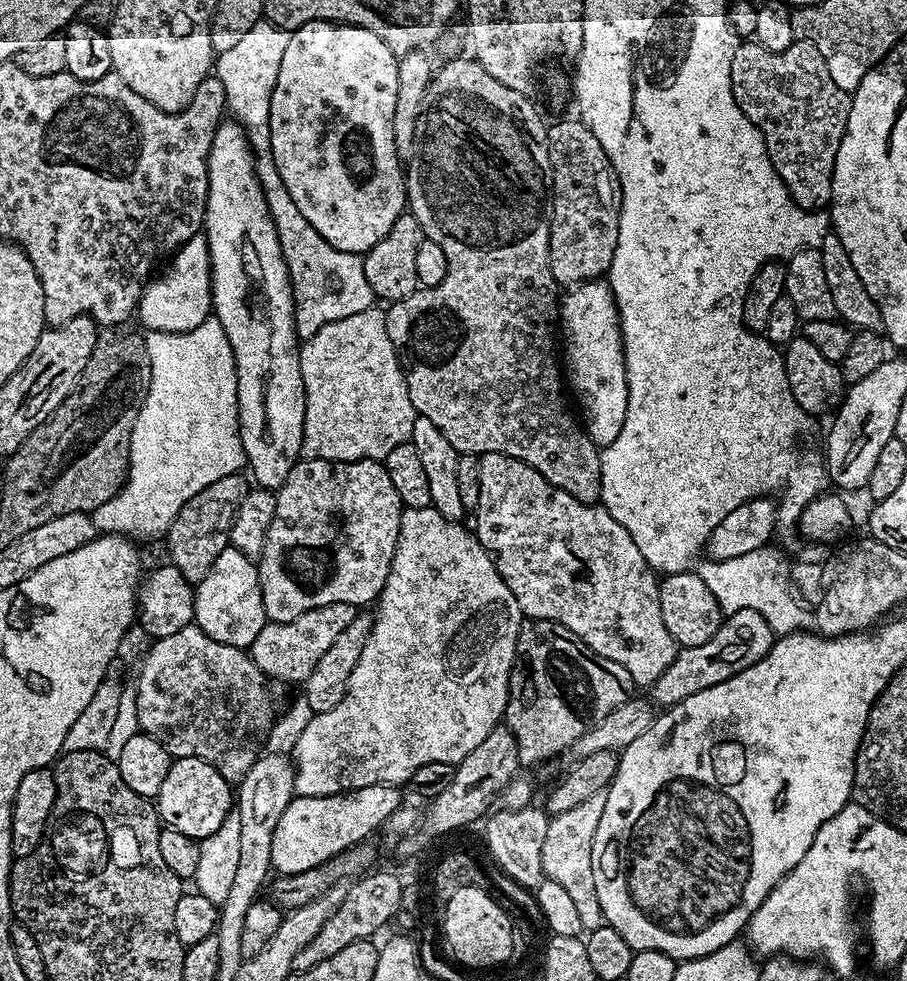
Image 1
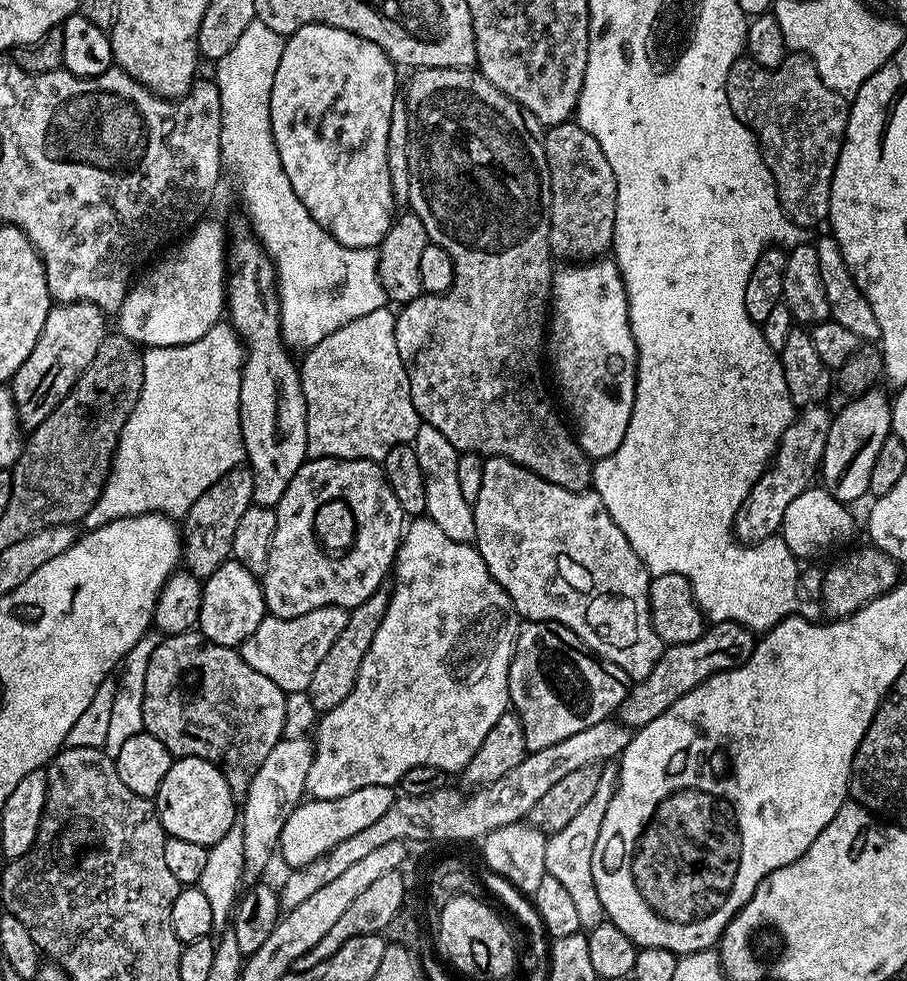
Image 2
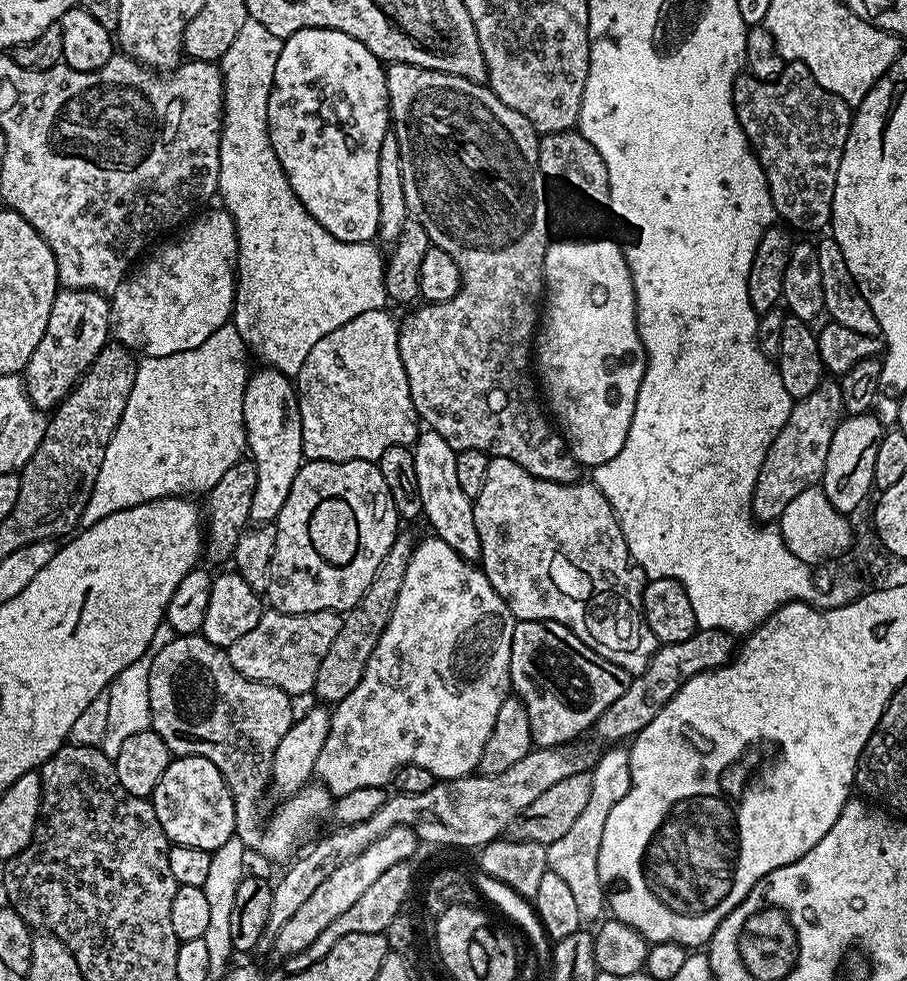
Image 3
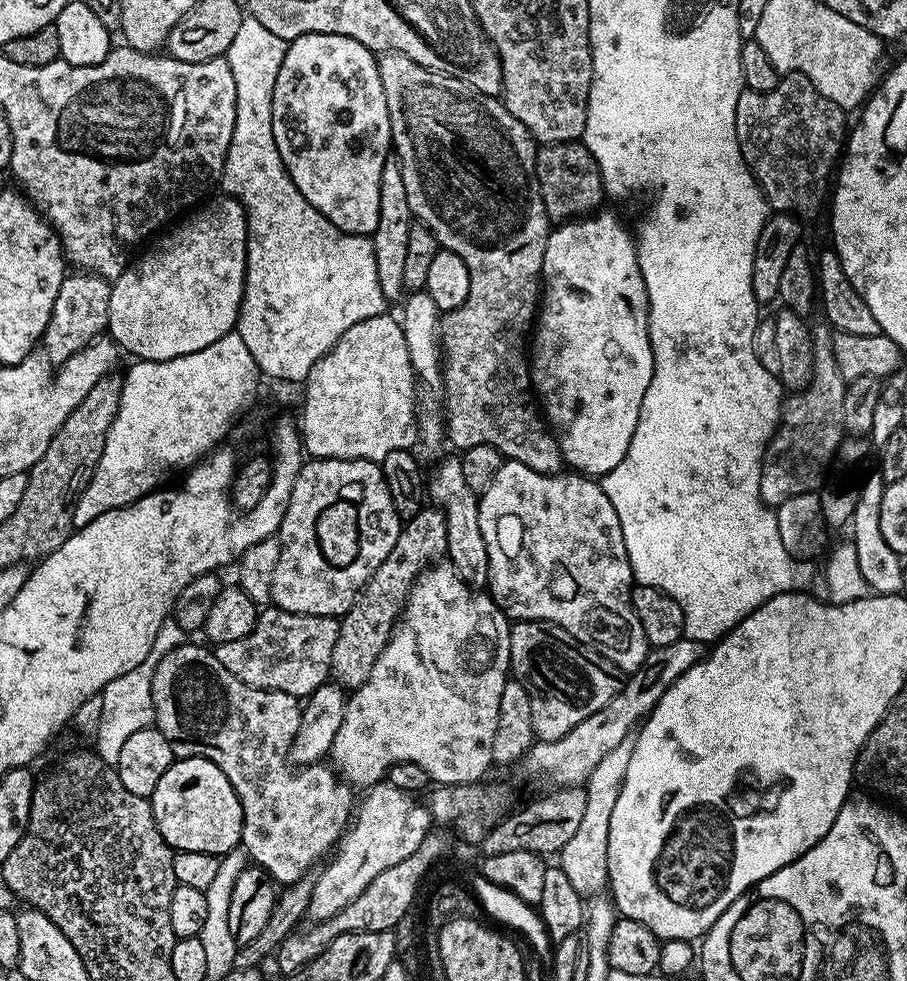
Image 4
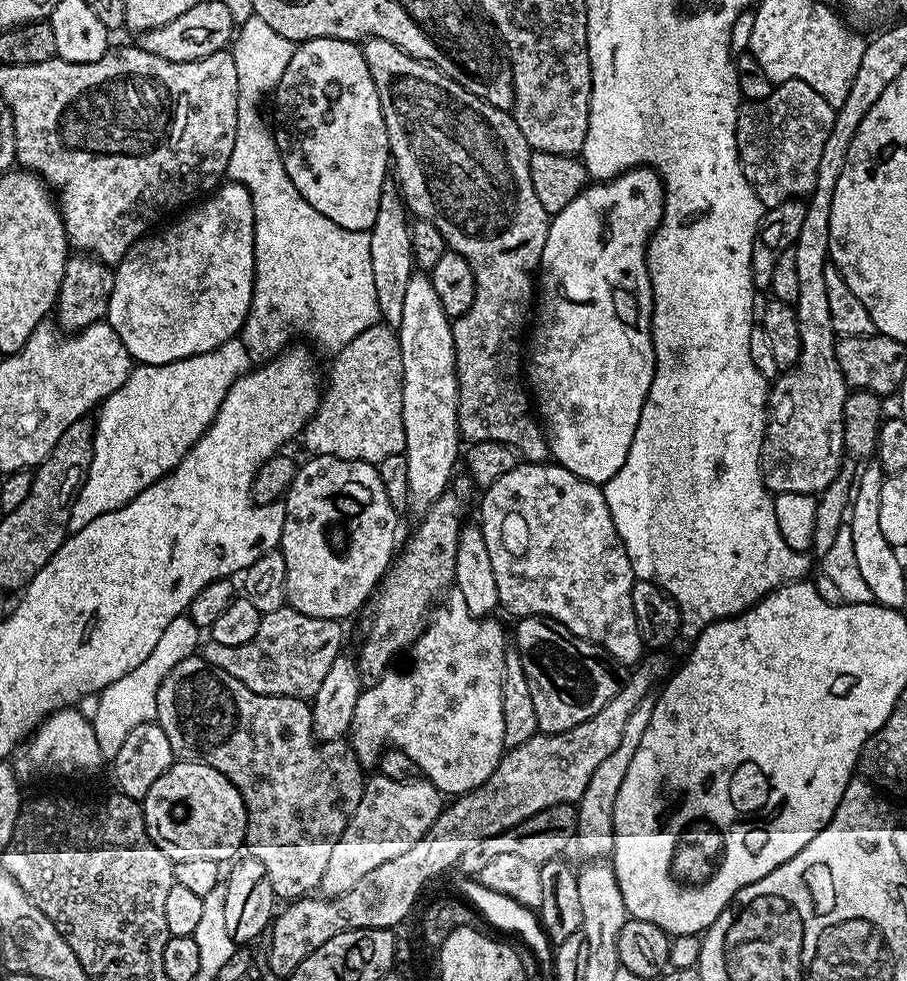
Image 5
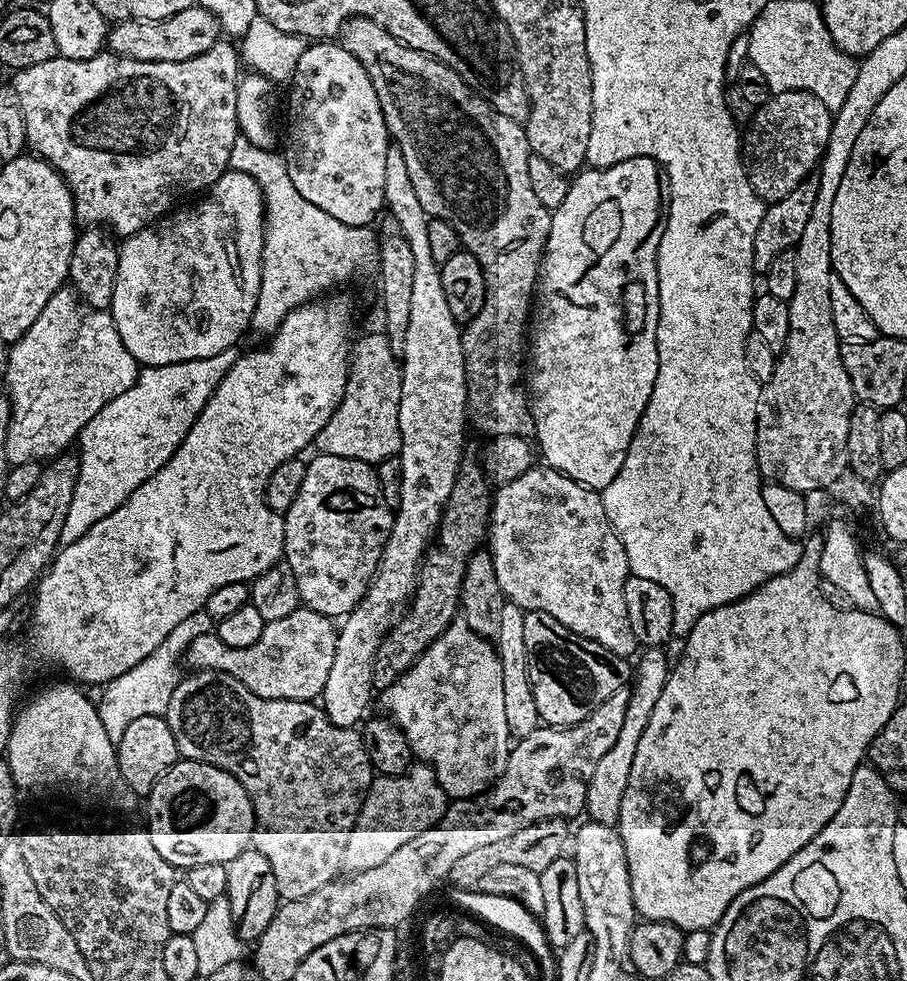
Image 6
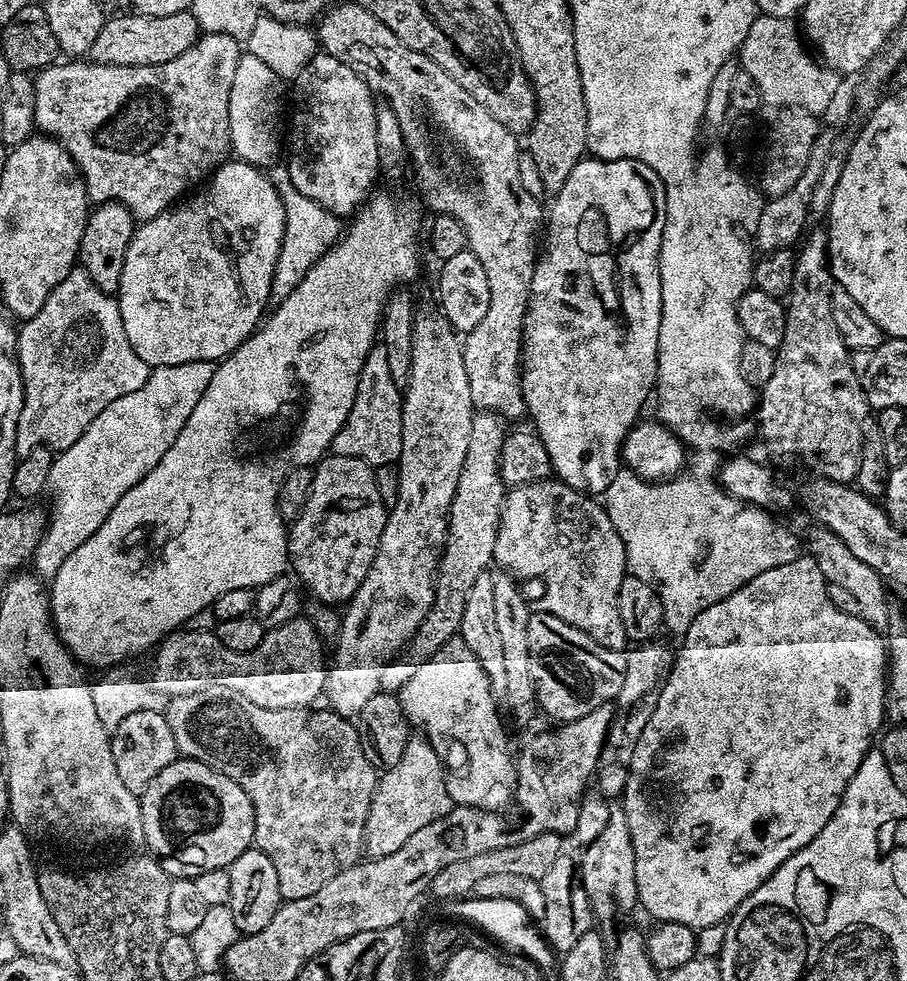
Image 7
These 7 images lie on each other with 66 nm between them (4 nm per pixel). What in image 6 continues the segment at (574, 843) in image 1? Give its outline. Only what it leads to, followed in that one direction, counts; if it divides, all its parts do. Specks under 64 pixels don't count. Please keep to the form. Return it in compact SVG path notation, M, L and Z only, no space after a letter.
M663 647L649 648L641 651L635 661L637 664L634 664L634 679L630 684L630 702L626 706L626 718L622 721L622 730L614 741L614 746L606 750L604 757L598 761L598 766L594 766L594 774L590 774L588 779L584 803L588 820L596 820L599 824L615 825L620 819L622 798L630 782L630 766L634 766L634 750L638 750L642 730L646 730L646 722L650 722L650 714L654 714L658 694L662 694L662 686L666 686L668 681L670 660L664 657L664 651Z

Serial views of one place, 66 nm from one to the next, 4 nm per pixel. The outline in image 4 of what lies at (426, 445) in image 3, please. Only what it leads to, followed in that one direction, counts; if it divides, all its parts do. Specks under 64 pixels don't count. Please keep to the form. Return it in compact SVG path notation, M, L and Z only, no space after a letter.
M452 454L436 468L436 473L431 473L426 484L426 492L431 503L443 512L446 518L446 534L448 542L447 559L458 570L458 574L471 588L480 590L488 582L488 555L486 542L482 538L482 530L478 526L478 506L480 501L477 493L466 486L466 478L462 478L462 462L460 456Z

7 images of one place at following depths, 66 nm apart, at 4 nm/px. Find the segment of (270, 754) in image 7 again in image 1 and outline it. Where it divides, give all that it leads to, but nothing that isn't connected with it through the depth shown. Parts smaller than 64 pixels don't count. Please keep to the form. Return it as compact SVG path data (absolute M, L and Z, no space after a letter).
M195 623L187 624L174 634L166 634L161 640L152 640L150 646L152 649L140 664L140 677L134 680L139 731L162 742L172 757L198 758L214 766L229 784L239 785L246 770L250 770L257 756L261 755L265 737L274 721L272 704L268 701L269 681L264 672L258 670L245 649L226 646L226 642L214 642L214 638L197 628Z

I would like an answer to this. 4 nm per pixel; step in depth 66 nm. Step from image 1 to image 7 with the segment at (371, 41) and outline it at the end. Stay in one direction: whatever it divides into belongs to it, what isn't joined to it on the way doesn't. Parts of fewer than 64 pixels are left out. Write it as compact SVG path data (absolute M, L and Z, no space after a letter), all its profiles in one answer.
M327 54L310 58L290 88L290 127L286 132L286 167L290 182L294 182L306 198L318 202L320 208L341 218L351 217L369 199L371 188L376 184L376 172L378 176L381 171L376 105L374 93L363 75L346 66L346 62L338 62L338 58Z

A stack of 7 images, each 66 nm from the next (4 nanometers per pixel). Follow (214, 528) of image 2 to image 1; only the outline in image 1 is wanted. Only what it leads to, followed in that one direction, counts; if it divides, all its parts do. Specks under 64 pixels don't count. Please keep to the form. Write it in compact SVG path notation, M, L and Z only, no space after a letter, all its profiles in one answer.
M235 472L226 478L218 478L218 482L210 482L206 490L198 490L198 494L194 494L194 498L190 498L190 502L186 502L182 510L178 510L174 522L167 530L167 559L175 568L182 570L182 578L186 578L194 586L200 584L206 574L210 574L210 566L214 566L218 554L229 547L228 539L232 523L238 514L238 506L250 491L249 481L244 481L242 477L240 472Z

